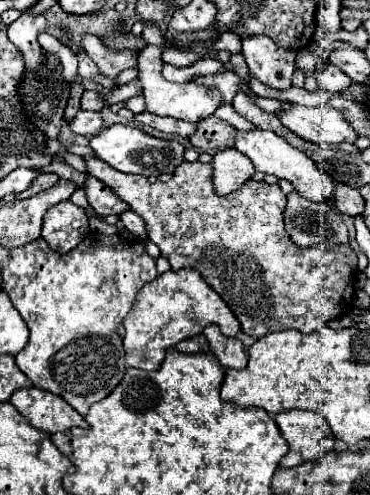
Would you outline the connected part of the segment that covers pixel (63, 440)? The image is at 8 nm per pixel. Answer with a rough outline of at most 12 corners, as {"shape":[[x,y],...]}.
{"shape":[[54,433],[54,445],[64,453],[72,455],[70,437],[66,433]]}

